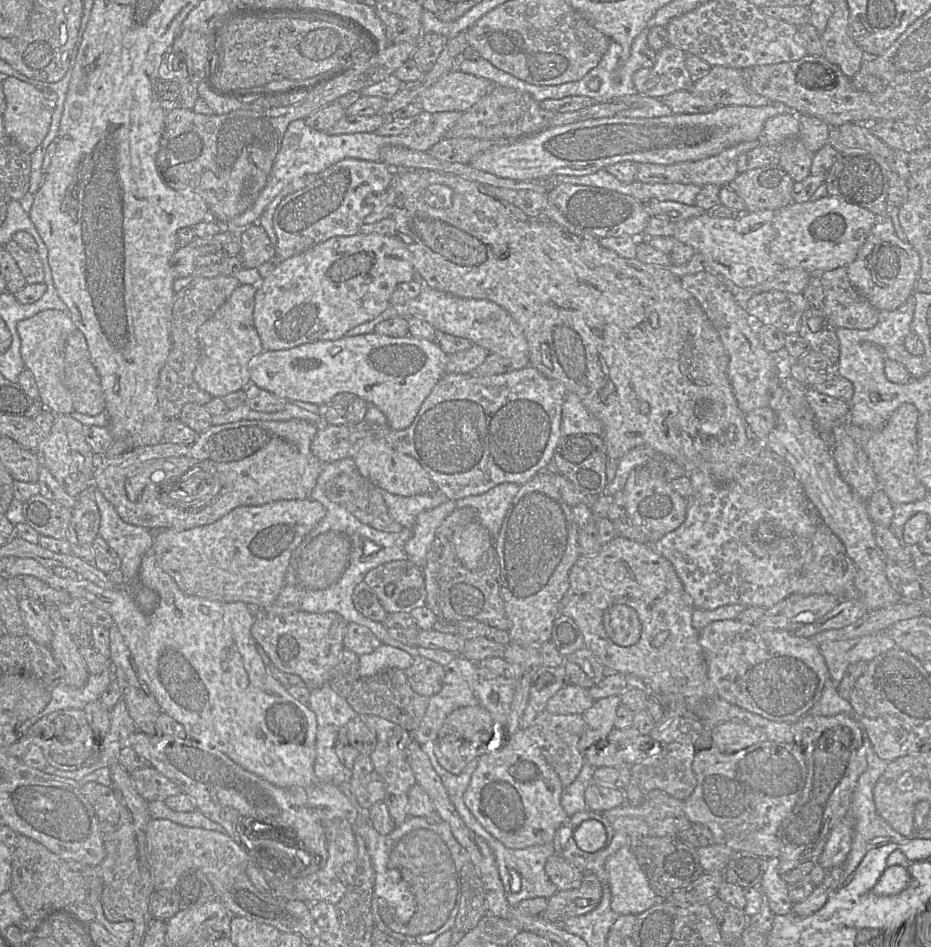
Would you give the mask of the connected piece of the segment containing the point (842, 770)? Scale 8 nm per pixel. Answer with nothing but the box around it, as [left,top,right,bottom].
[777,714,867,886]

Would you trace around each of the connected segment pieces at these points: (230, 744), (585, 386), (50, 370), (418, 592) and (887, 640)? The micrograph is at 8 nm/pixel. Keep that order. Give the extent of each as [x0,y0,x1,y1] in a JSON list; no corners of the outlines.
[[1,547,316,788],[392,169,766,484],[17,309,77,415],[363,559,427,613],[819,629,895,685]]

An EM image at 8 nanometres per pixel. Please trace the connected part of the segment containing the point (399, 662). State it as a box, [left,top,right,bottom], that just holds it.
[359,644,414,678]

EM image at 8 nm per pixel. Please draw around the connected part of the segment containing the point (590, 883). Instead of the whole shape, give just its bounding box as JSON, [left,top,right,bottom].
[537,873,602,924]

